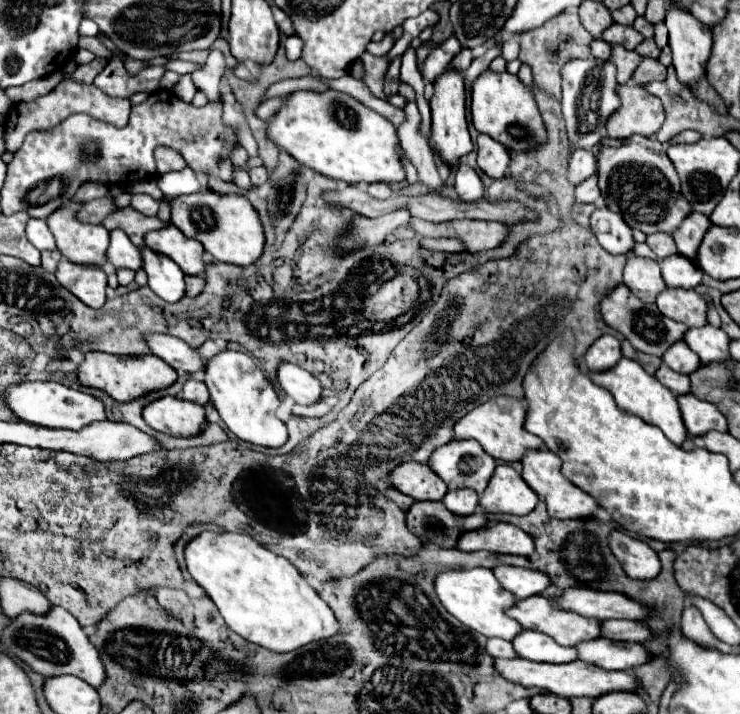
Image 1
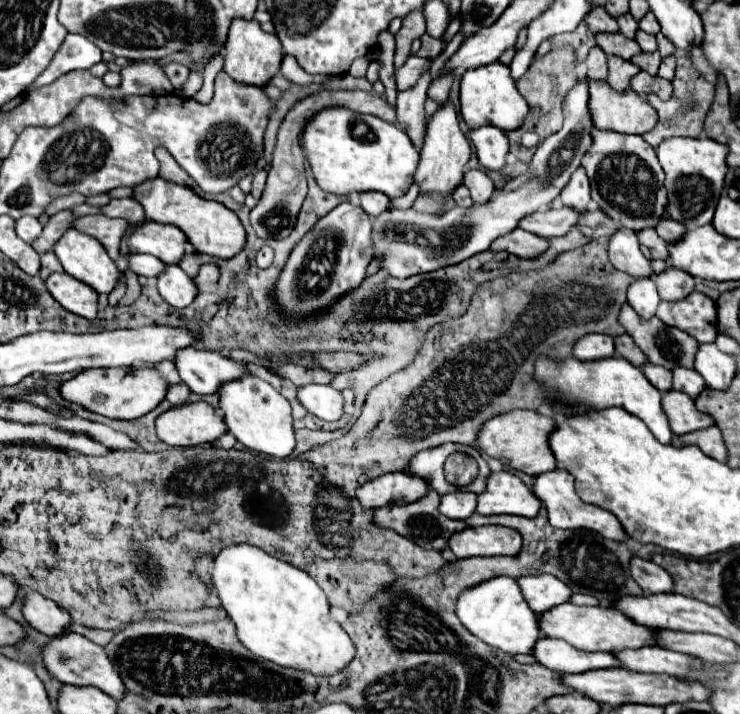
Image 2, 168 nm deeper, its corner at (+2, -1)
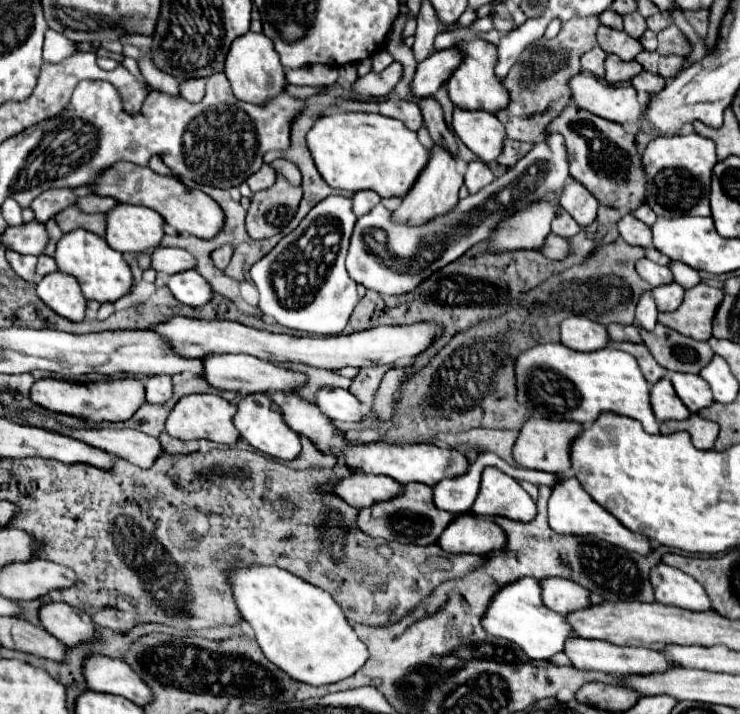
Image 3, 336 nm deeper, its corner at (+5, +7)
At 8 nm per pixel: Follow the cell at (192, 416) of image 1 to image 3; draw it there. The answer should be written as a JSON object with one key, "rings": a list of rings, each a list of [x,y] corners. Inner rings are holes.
{"rings":[[[186,395],[172,409],[166,421],[166,431],[168,435],[182,439],[182,441],[208,439],[208,441],[222,443],[222,445],[234,445],[236,441],[240,441],[240,433],[232,423],[234,411],[236,411],[236,405],[222,399],[220,395]]]}

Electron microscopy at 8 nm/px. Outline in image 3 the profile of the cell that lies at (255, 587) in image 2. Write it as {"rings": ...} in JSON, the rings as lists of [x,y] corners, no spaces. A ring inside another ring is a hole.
{"rings":[[[236,567],[230,571],[232,593],[242,617],[256,633],[266,657],[286,675],[308,685],[330,685],[352,677],[368,661],[368,649],[346,621],[340,605],[320,587],[280,567]]]}

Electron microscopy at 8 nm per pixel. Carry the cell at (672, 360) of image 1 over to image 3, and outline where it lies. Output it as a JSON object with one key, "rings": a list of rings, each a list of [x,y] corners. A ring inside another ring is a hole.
{"rings":[[[672,373],[670,379],[672,379],[672,385],[674,385],[678,397],[690,409],[690,413],[698,413],[714,403],[710,385],[706,385],[706,381],[702,381],[700,375]]]}

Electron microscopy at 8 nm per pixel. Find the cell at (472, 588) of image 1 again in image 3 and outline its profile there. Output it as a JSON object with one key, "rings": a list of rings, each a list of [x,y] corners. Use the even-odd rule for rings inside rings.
{"rings":[[[524,577],[516,583],[502,587],[492,597],[490,607],[482,617],[482,625],[488,633],[520,645],[532,659],[550,659],[552,655],[564,651],[566,639],[576,637],[576,633],[570,629],[570,625],[566,625],[566,619],[562,615],[542,605],[542,589],[538,585],[538,579],[532,577]]]}

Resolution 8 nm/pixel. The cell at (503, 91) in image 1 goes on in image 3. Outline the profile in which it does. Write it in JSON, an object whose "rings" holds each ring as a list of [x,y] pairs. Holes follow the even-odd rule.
{"rings":[[[470,39],[470,41],[460,41],[458,49],[462,49],[462,65],[452,73],[452,77],[446,81],[450,99],[456,107],[462,109],[484,109],[490,113],[496,113],[506,107],[508,103],[508,91],[506,87],[496,79],[494,75],[494,65],[496,65],[496,45],[484,41],[484,39]]]}

